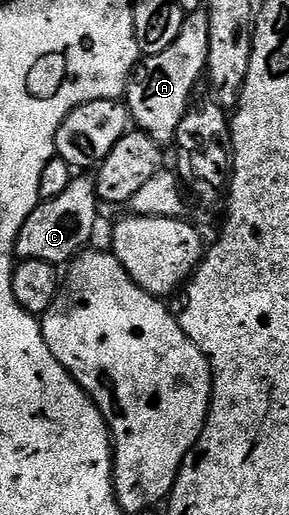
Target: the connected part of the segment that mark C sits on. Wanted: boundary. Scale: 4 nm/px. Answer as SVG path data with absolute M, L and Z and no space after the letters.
M74 177L70 185L58 197L43 200L26 217L22 233L16 238L16 255L21 260L37 259L57 265L71 264L72 260L89 246L92 234L96 231L96 184L91 178Z

